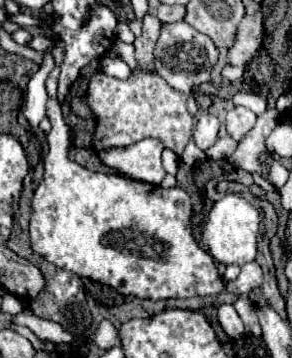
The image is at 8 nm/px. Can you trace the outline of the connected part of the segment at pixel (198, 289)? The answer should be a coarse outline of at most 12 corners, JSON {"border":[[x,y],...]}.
{"border":[[51,131],[29,223],[59,269],[139,299],[243,295],[193,239],[191,199],[69,161]]}

